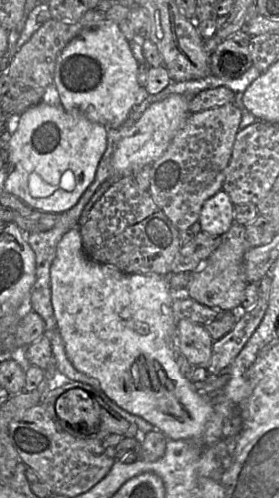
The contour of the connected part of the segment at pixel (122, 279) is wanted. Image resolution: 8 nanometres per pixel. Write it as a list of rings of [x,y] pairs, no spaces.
[[[75,227],[63,235],[57,246],[50,278],[54,315],[72,365],[97,379],[104,393],[118,406],[143,418],[168,439],[189,440],[199,437],[213,414],[213,406],[179,370],[176,360],[178,330],[165,275],[124,273],[113,265],[92,260],[84,251],[80,227]]]

